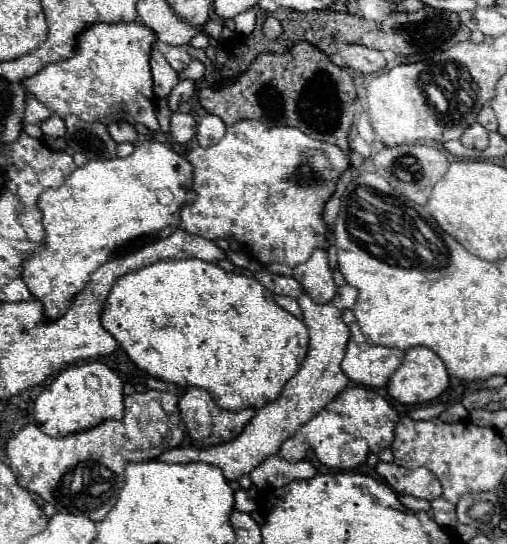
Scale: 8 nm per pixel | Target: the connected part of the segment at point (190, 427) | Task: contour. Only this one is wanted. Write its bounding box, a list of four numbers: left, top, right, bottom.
[178,388,256,446]

